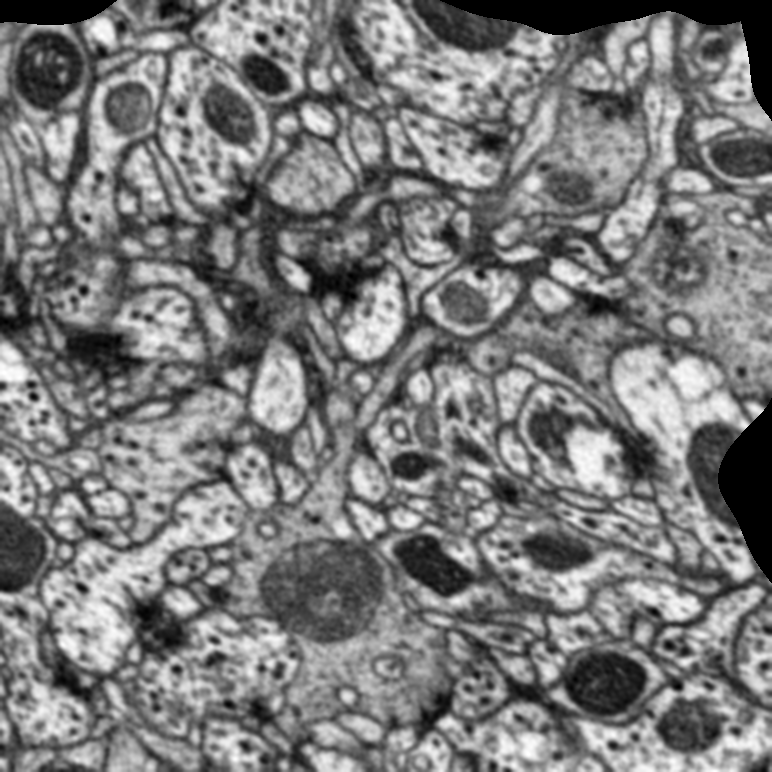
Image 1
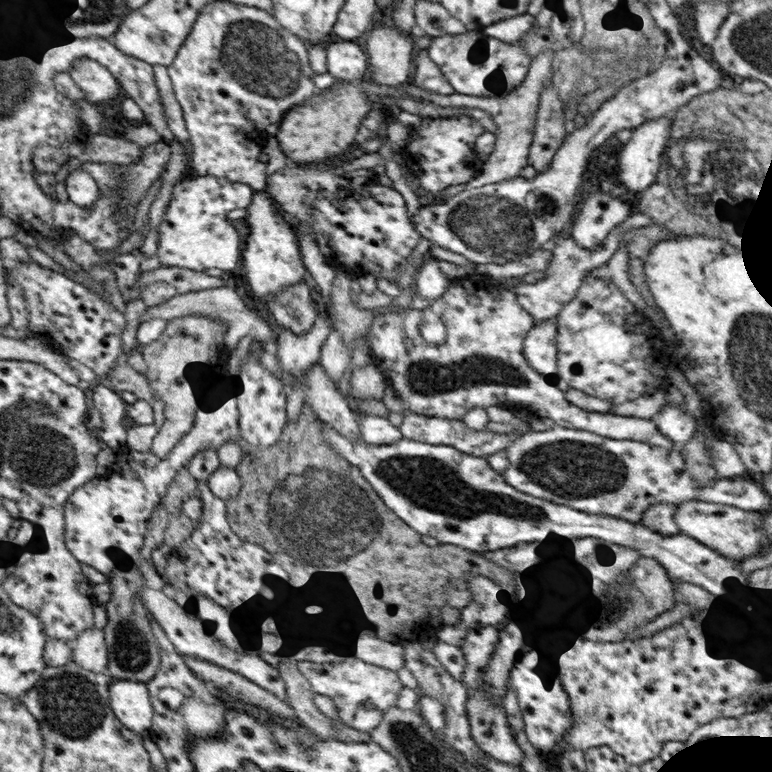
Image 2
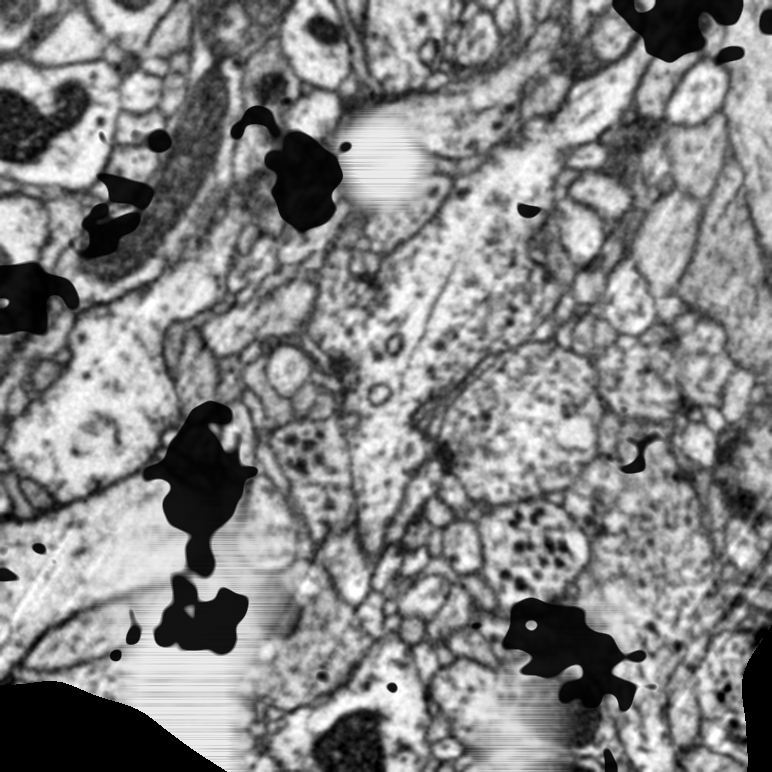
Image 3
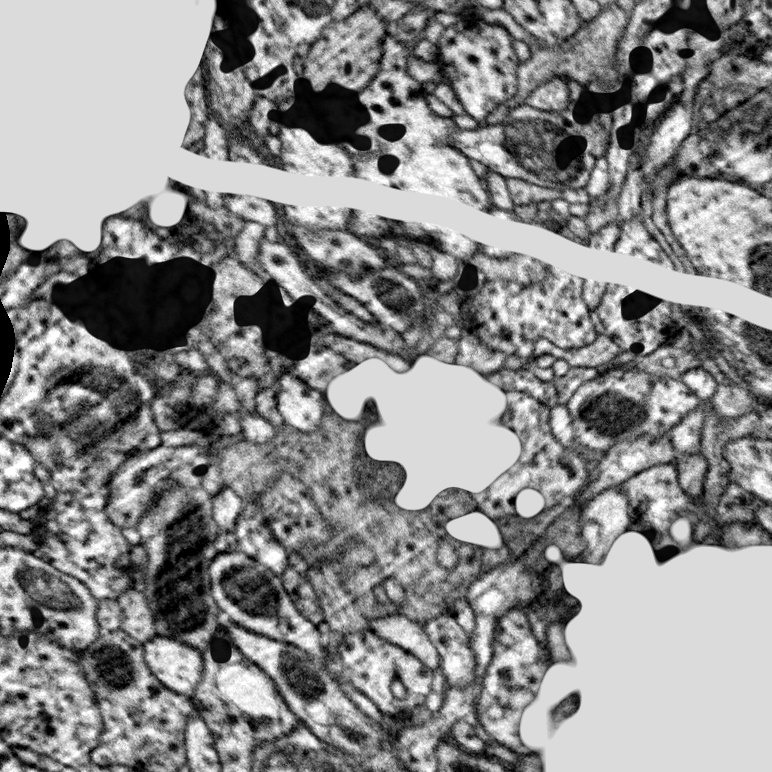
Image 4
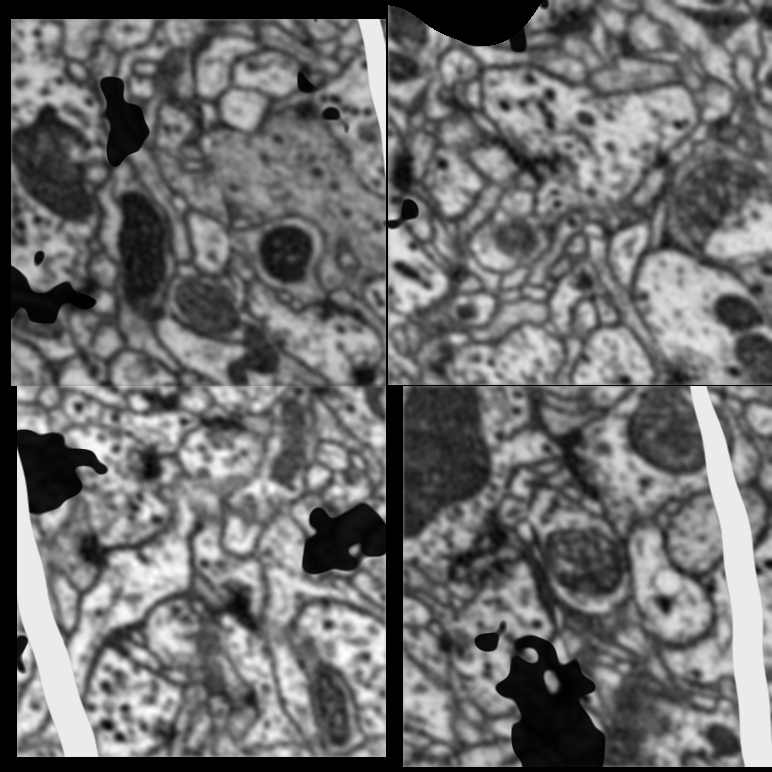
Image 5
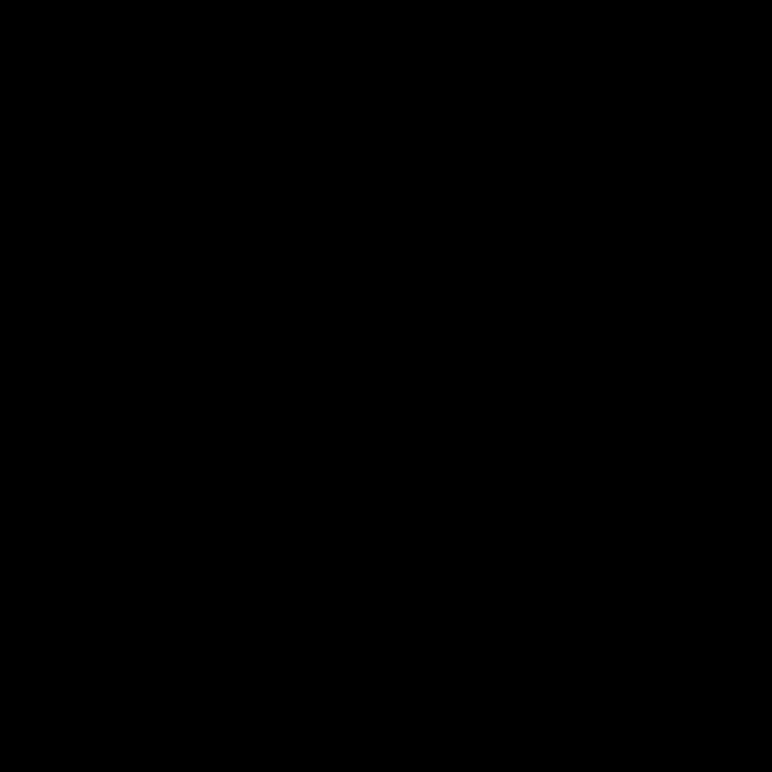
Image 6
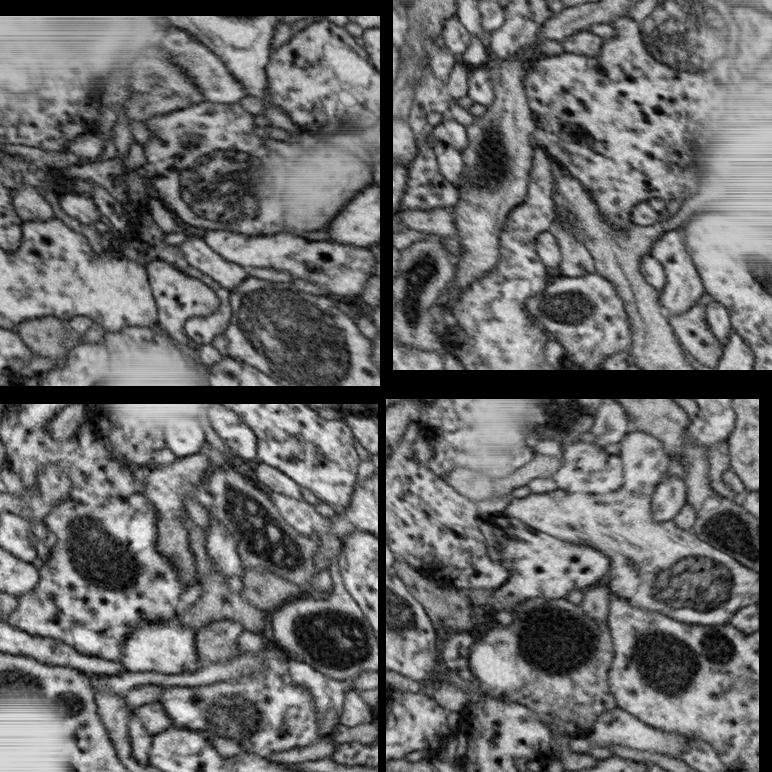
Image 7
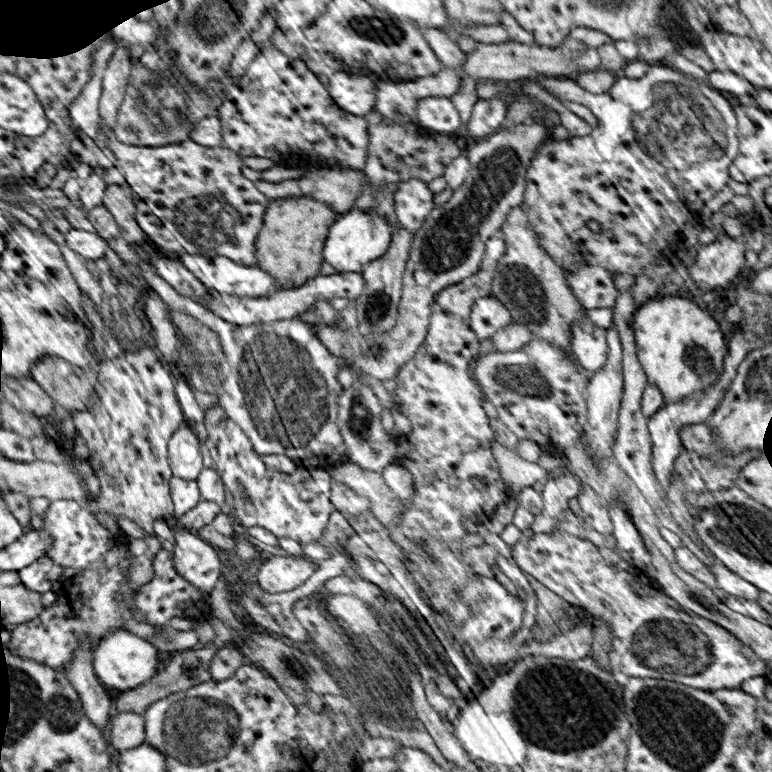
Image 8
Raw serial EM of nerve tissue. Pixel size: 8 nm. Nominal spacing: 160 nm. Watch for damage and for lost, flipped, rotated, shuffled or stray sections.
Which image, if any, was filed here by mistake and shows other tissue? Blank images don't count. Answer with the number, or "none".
3

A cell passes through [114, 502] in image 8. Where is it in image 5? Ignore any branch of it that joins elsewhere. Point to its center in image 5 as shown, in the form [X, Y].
[134, 27]

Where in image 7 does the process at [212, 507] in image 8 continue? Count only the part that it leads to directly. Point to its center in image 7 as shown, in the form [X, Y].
[167, 487]

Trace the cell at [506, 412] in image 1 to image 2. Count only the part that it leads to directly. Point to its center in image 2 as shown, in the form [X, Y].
[546, 298]

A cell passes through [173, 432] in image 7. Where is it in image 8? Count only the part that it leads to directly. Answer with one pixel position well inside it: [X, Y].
[184, 497]

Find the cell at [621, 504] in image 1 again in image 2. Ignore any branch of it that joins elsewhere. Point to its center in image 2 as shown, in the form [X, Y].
[674, 424]

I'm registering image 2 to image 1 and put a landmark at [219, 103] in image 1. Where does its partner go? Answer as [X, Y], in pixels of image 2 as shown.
[250, 50]

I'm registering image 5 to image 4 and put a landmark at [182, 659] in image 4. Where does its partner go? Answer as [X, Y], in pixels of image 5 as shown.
[143, 377]

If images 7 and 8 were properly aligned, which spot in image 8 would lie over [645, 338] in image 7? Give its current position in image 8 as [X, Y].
[573, 418]

